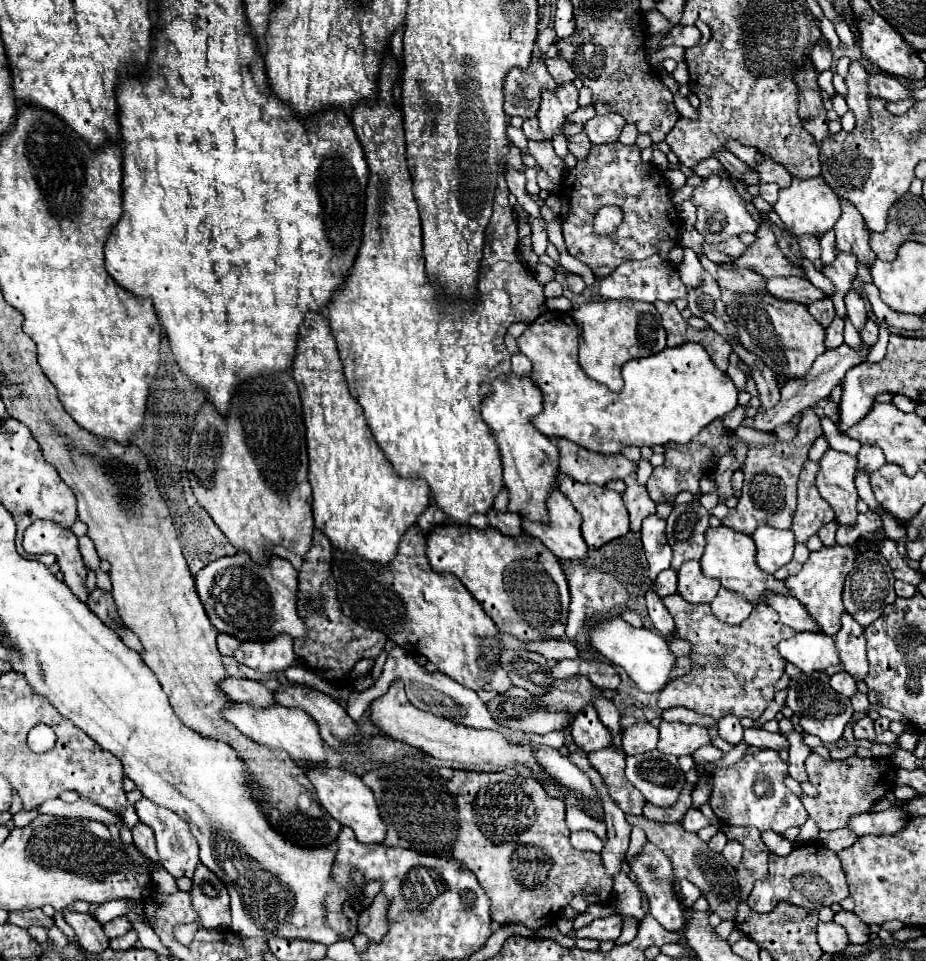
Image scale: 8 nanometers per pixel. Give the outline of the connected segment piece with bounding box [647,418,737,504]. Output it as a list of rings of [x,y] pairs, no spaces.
[[[713,420],[699,436],[695,436],[695,440],[687,442],[687,444],[675,444],[669,442],[665,446],[665,464],[659,468],[653,468],[653,474],[647,480],[647,492],[649,498],[655,504],[663,504],[663,502],[673,502],[675,496],[683,490],[689,490],[694,496],[700,492],[699,481],[707,472],[711,472],[713,468],[717,468],[719,458],[731,452],[731,440],[735,440],[737,436],[731,434],[731,430],[727,430],[723,426],[723,420]]]

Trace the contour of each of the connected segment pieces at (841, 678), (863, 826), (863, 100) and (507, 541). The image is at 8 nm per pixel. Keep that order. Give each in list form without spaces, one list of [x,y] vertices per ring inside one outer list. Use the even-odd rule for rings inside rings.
[[[847,672],[833,674],[829,684],[831,684],[831,688],[835,688],[835,692],[839,692],[843,696],[853,696],[857,692],[857,684],[855,684],[855,680]]]
[[[891,808],[885,812],[865,812],[859,816],[851,816],[847,822],[847,830],[865,836],[865,834],[895,834],[905,826],[907,814],[899,808]]]
[[[851,62],[849,66],[849,74],[845,78],[847,84],[847,104],[853,110],[855,118],[859,124],[865,124],[869,118],[869,86],[867,86],[867,70],[863,66],[859,66],[857,62]]]
[[[447,522],[429,534],[427,558],[435,572],[455,574],[501,632],[513,634],[525,644],[565,636],[569,614],[567,580],[559,558],[537,538],[529,534],[511,538],[503,536],[497,528],[485,532]]]

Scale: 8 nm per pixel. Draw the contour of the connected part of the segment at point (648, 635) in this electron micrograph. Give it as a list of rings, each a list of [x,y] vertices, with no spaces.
[[[621,616],[603,620],[595,624],[591,632],[591,644],[597,648],[605,658],[621,666],[629,678],[643,690],[643,692],[659,692],[667,686],[671,672],[677,666],[677,656],[669,648],[669,640],[653,630],[647,628],[633,628]]]

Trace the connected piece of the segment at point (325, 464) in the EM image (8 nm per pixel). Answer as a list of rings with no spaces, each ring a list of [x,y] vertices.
[[[309,314],[301,326],[297,354],[293,360],[293,378],[299,388],[303,404],[303,420],[307,428],[307,452],[309,452],[309,484],[313,486],[313,518],[315,528],[321,530],[333,548],[349,554],[357,554],[367,562],[387,566],[399,548],[399,540],[405,536],[419,514],[429,506],[429,486],[421,478],[401,478],[377,446],[361,406],[349,396],[343,366],[339,360],[337,344],[333,340],[329,322],[323,314]]]

